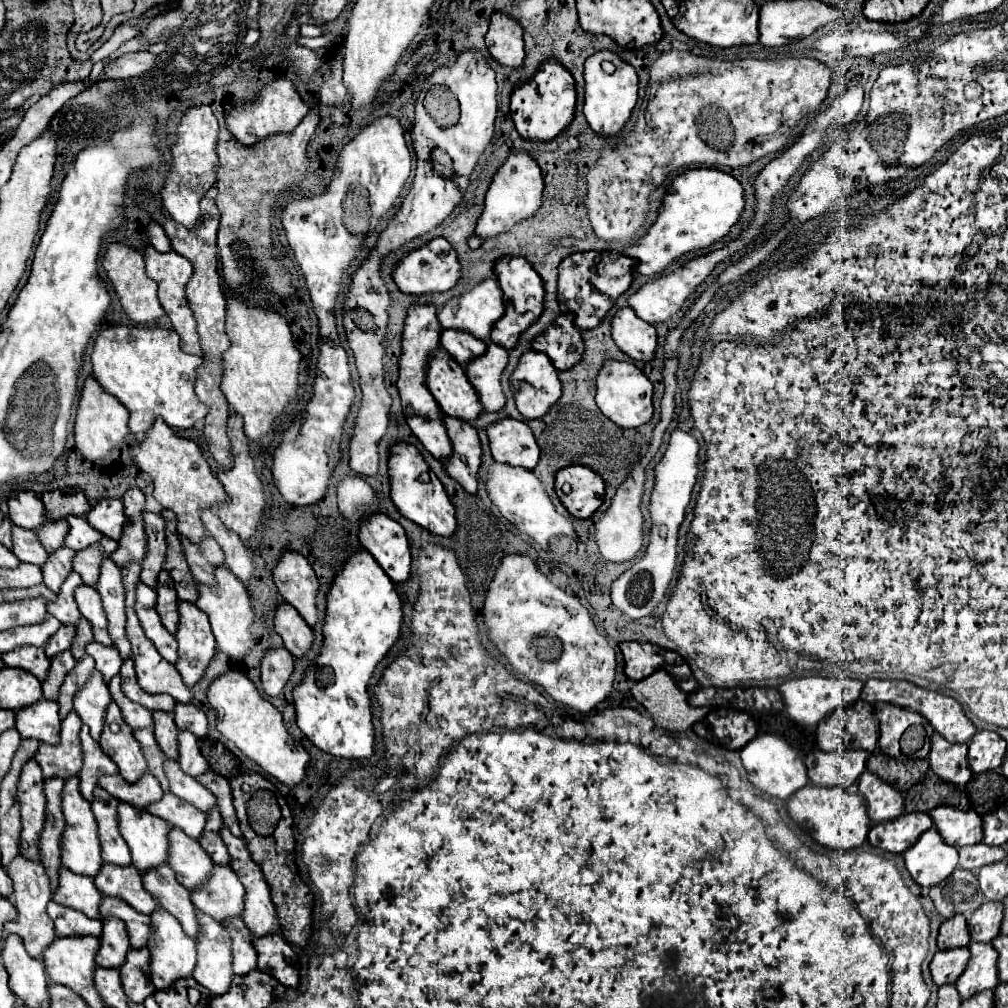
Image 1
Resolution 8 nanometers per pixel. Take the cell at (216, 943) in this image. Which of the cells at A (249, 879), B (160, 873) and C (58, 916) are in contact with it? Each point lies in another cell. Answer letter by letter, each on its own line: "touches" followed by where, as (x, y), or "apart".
A: apart
B: touches (197, 923)
C: apart

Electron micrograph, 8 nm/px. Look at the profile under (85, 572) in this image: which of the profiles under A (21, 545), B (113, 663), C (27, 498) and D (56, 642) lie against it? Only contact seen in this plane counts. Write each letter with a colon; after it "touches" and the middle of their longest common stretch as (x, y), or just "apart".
A: apart
B: apart
C: apart
D: apart

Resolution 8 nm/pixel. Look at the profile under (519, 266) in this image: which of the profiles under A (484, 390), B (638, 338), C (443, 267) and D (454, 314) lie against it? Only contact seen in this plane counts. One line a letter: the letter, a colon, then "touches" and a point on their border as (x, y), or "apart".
A: touches (499, 345)
B: apart
C: apart
D: touches (503, 311)

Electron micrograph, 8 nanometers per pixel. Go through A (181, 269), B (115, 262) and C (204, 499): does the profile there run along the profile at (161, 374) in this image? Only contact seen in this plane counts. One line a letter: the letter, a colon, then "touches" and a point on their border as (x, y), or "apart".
A: touches (181, 347)
B: touches (144, 324)
C: touches (163, 420)

